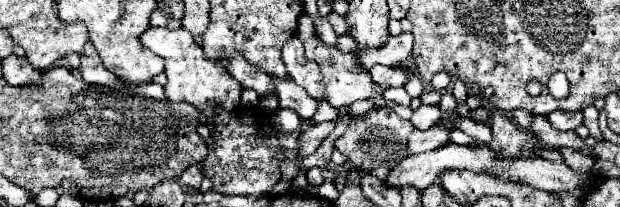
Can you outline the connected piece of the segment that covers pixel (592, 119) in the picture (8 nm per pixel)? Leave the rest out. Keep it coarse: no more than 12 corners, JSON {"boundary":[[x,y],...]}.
{"boundary":[[594,106],[582,110],[584,126],[594,138],[602,140],[596,124]]}

